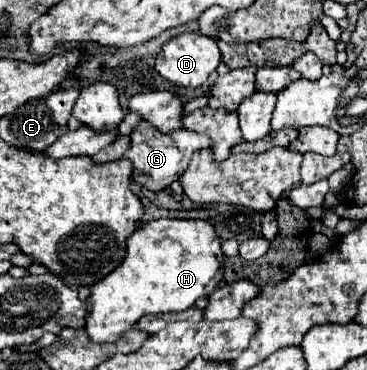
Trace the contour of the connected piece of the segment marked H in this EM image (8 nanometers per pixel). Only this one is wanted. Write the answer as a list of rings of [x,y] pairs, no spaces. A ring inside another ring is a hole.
[[[160,218],[144,224],[128,238],[128,254],[122,264],[108,274],[104,280],[92,286],[92,294],[88,298],[88,314],[86,314],[86,332],[94,342],[116,342],[118,336],[130,330],[142,316],[146,314],[162,314],[162,312],[182,312],[194,306],[198,298],[210,296],[224,276],[224,252],[220,246],[220,238],[210,222],[206,220],[172,220]]]

